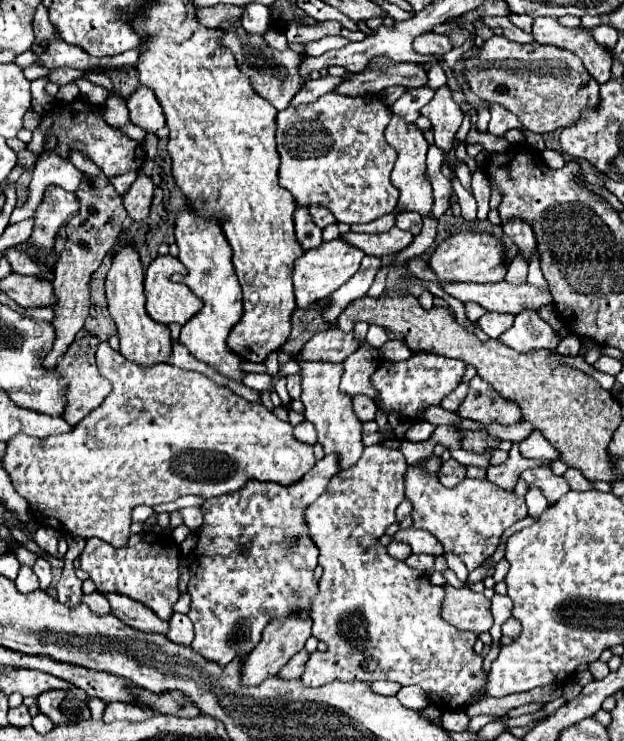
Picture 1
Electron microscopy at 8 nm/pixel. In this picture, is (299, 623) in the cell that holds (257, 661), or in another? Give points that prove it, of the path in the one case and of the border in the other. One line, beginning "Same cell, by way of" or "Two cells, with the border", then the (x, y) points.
Same cell, by way of (277, 638)

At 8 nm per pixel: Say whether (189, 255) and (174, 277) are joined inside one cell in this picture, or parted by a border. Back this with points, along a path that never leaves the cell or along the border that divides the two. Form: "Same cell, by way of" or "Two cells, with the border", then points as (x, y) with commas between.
Two cells, with the border (178, 257), (178, 260), (188, 269), (188, 275), (184, 278), (184, 284), (203, 302), (203, 308), (195, 316), (192, 316), (186, 324), (182, 325)

